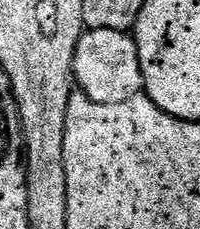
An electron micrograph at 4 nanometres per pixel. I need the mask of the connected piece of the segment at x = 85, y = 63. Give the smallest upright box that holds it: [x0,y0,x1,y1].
[75,28,143,104]

